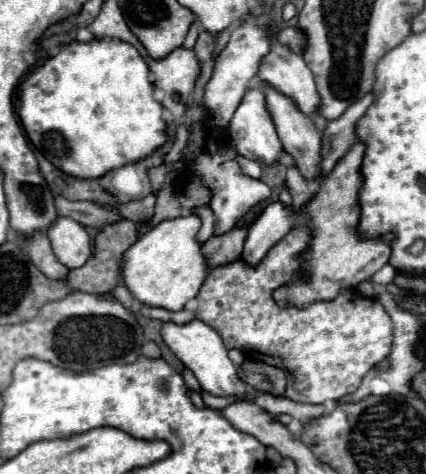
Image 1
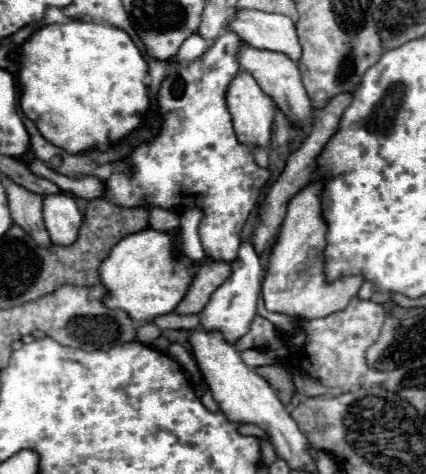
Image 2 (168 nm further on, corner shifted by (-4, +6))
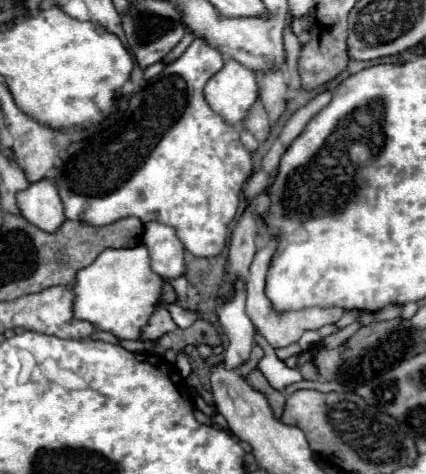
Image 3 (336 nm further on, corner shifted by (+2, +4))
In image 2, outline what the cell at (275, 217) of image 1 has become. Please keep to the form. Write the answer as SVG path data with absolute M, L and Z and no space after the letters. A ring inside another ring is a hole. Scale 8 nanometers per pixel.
M248 239L248 241L244 241L240 245L238 257L232 263L232 275L230 275L230 279L212 293L208 305L204 307L202 327L208 329L208 331L216 329L216 331L224 333L224 339L228 343L234 343L236 339L240 339L248 331L250 321L256 315L256 301L258 301L258 291L260 291L260 277L262 277L260 257L258 257L252 241Z

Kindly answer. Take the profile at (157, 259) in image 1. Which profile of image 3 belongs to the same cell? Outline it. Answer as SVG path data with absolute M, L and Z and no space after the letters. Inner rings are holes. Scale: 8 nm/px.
M144 245L132 249L106 249L98 259L76 273L72 285L72 313L80 321L88 321L96 331L108 331L118 339L140 339L146 321L160 301L164 279L150 269Z

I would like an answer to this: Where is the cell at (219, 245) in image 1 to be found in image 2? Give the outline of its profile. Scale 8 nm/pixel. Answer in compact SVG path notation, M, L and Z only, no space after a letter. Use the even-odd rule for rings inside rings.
M226 261L200 263L186 297L176 307L176 313L182 313L182 315L200 313L208 305L210 295L230 277L230 273L232 273L232 263L226 263Z

